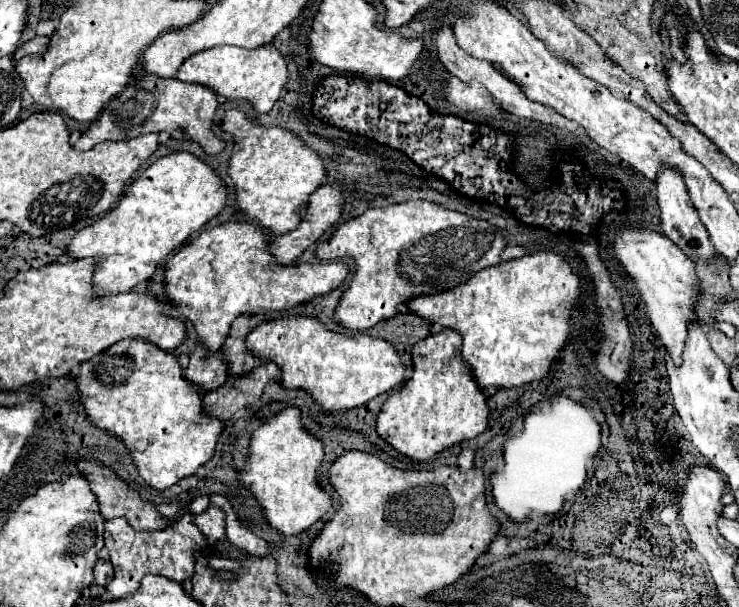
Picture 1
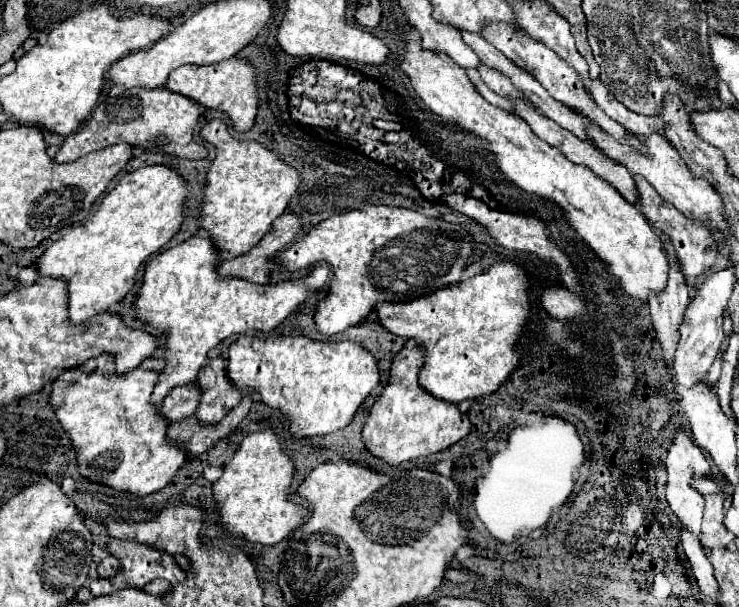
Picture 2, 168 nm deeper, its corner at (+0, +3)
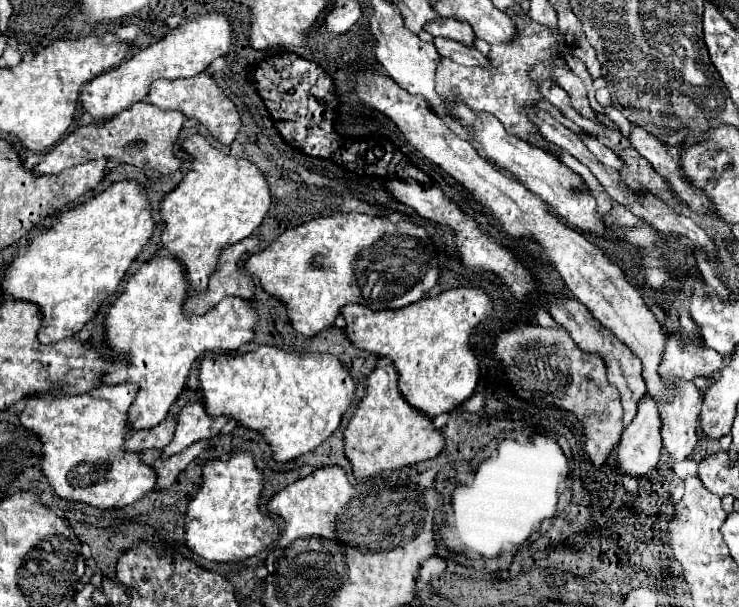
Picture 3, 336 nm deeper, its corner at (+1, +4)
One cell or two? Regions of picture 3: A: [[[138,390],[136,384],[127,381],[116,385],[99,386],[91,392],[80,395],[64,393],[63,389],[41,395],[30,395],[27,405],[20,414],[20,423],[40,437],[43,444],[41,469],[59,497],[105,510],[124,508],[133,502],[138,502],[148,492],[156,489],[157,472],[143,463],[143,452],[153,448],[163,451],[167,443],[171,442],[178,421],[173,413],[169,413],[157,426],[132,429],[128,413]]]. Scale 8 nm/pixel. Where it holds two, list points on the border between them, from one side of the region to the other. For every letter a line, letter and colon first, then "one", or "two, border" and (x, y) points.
A: two, border (132, 429), (125, 437), (124, 447), (127, 450), (140, 450), (142, 452)

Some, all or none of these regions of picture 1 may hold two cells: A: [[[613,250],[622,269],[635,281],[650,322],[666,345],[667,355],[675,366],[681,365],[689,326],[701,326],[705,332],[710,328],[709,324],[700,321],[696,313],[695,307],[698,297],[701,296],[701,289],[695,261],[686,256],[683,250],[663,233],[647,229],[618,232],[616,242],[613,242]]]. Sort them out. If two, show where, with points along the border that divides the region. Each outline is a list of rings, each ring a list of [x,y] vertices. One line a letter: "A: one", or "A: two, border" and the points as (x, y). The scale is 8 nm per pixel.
A: one

